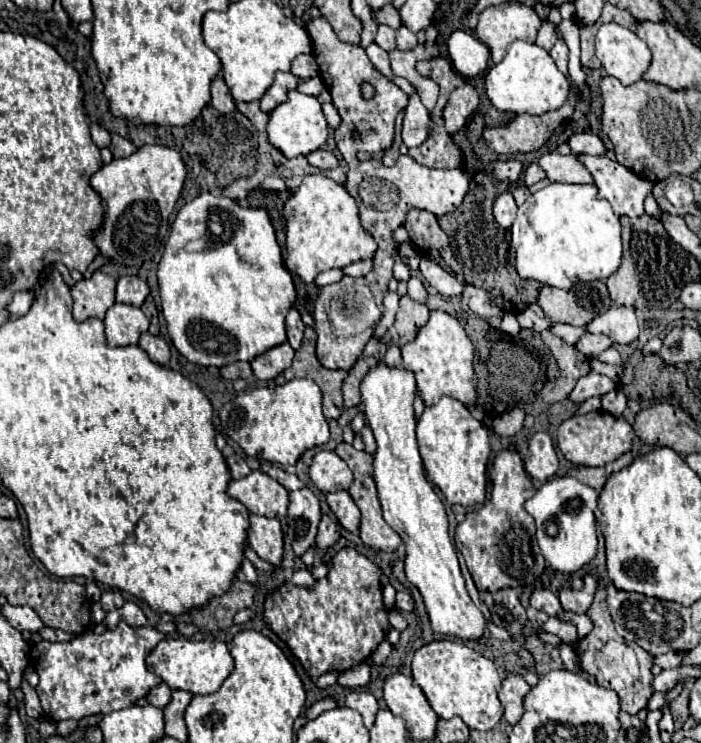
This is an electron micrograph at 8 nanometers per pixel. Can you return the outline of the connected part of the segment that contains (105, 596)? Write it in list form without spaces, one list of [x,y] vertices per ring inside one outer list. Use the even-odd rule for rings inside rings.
[[[104,591],[102,593],[102,599],[100,599],[100,605],[104,611],[114,611],[118,607],[122,607],[124,599],[120,595],[120,591]]]

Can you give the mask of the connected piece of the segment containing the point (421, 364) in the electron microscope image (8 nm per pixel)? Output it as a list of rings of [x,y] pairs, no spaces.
[[[432,311],[428,323],[418,331],[414,343],[402,347],[402,367],[416,377],[416,389],[424,405],[438,403],[440,397],[448,395],[464,403],[471,411],[476,407],[476,381],[474,381],[474,345],[464,327],[456,317],[444,311]]]

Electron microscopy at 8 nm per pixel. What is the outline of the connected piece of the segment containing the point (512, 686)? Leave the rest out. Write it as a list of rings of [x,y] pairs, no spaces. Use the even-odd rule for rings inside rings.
[[[510,673],[502,681],[500,701],[504,705],[504,719],[510,725],[516,725],[524,713],[524,697],[530,691],[530,685],[524,681],[524,677]]]

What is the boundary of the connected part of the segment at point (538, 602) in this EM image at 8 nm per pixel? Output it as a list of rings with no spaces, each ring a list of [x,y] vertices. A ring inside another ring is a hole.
[[[548,589],[534,591],[532,597],[530,597],[530,605],[540,609],[540,611],[544,611],[548,617],[556,617],[556,613],[562,609],[558,597],[552,591],[548,591]]]

